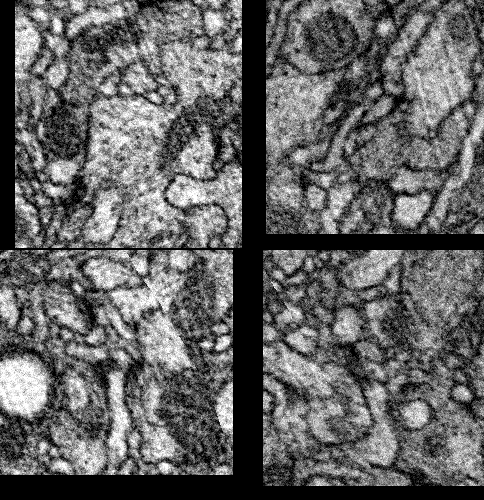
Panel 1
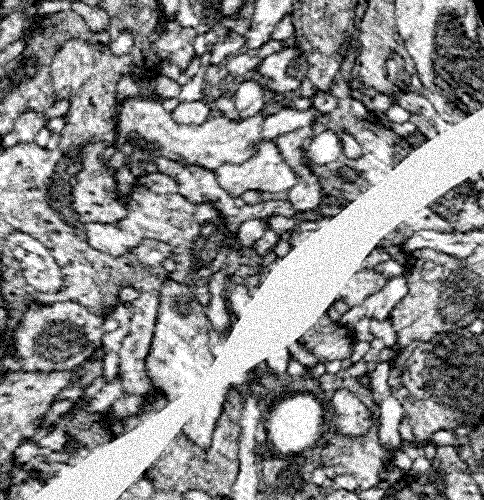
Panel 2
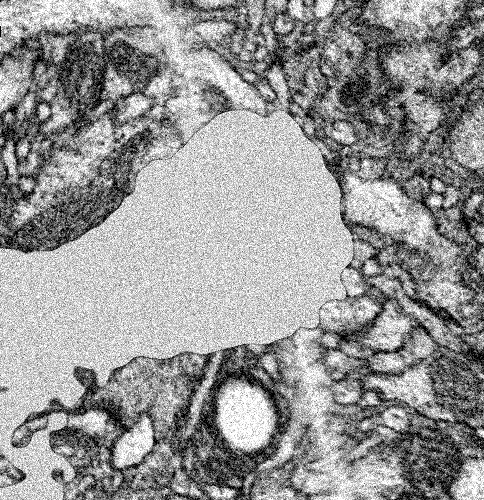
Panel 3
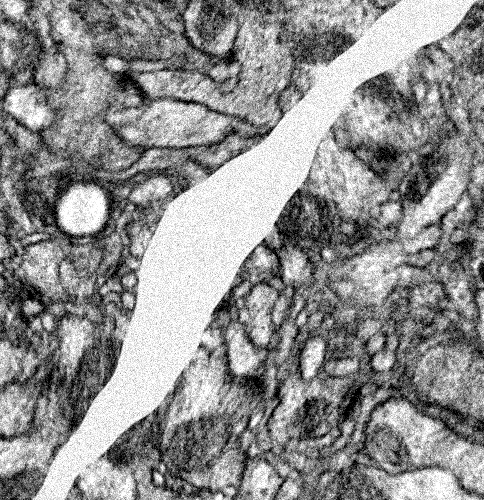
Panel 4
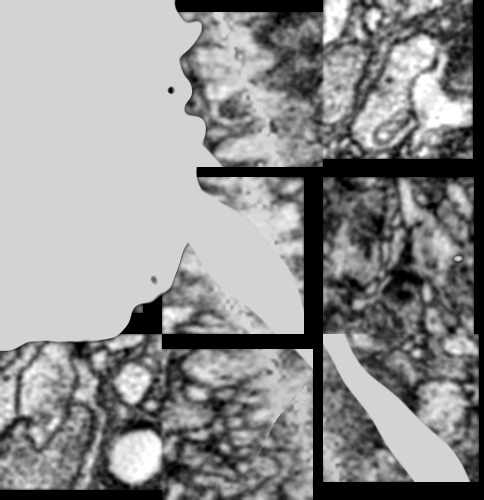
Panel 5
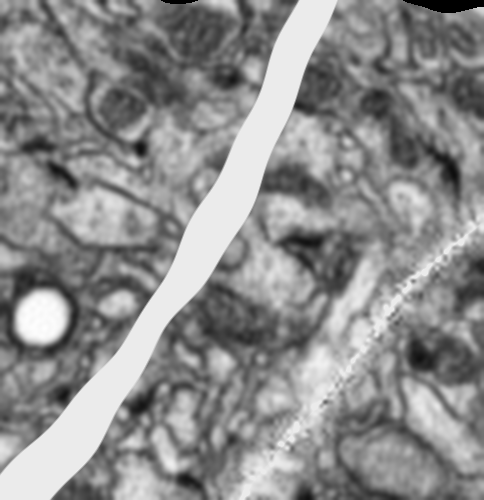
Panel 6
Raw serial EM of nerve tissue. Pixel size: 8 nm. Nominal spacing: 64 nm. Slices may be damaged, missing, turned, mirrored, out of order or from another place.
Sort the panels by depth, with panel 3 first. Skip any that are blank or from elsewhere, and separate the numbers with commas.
3, 5, 4, 6, 2, 1

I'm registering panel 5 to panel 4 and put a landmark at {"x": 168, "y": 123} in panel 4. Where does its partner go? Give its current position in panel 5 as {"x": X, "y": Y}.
{"x": 43, "y": 395}

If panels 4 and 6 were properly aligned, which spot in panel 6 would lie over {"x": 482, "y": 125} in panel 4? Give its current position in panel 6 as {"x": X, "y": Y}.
{"x": 401, "y": 211}

